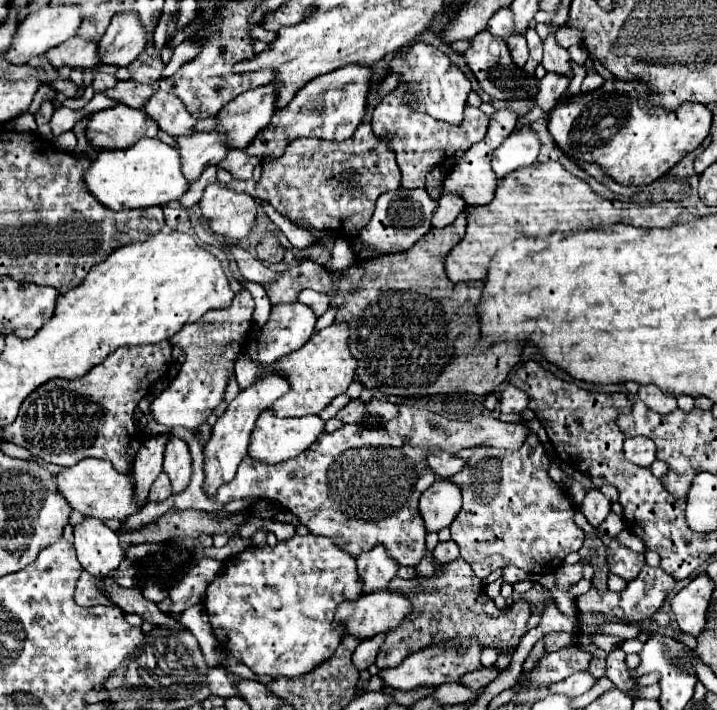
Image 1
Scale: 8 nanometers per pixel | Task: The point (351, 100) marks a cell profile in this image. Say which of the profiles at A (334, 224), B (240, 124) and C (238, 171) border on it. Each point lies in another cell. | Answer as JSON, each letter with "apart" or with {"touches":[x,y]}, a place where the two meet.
{"A":{"touches":[315,137]},"B":{"touches":[263,131]},"C":{"touches":[253,155]}}

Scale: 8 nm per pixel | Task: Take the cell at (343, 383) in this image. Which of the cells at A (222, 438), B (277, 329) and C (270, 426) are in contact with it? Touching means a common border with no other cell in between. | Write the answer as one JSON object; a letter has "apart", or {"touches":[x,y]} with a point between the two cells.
{"A":{"touches":[287,380]},"B":{"touches":[291,352]},"C":{"touches":[291,416]}}

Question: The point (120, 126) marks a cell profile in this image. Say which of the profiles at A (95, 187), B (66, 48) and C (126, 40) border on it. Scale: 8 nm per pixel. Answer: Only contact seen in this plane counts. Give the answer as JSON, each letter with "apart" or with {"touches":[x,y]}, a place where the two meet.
{"A":{"touches":[131,145]},"B":"apart","C":"apart"}

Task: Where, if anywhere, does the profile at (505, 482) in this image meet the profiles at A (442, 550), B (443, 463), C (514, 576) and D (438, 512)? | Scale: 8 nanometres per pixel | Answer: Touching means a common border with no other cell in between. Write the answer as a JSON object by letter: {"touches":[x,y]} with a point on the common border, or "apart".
{"A":{"touches":[456,545]},"B":{"touches":[463,467]},"C":{"touches":[518,567]},"D":{"touches":[461,499]}}

